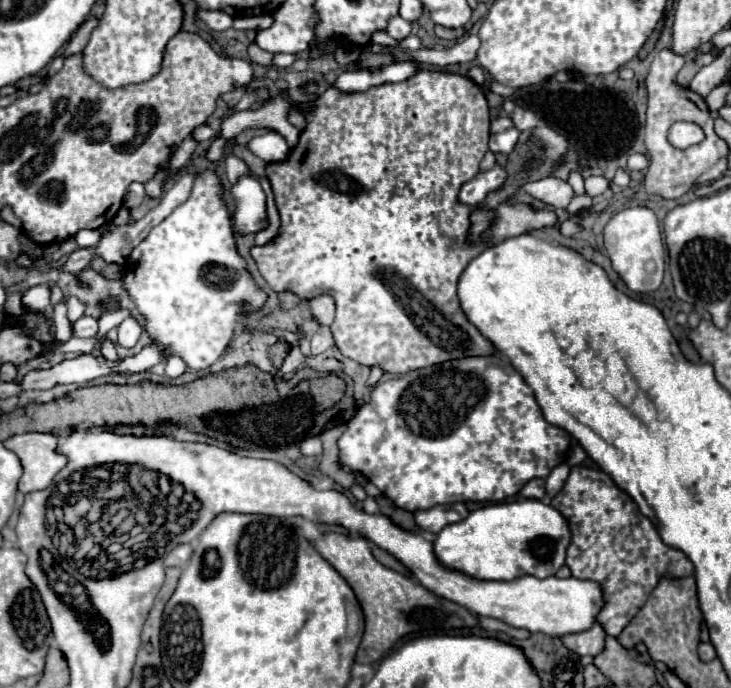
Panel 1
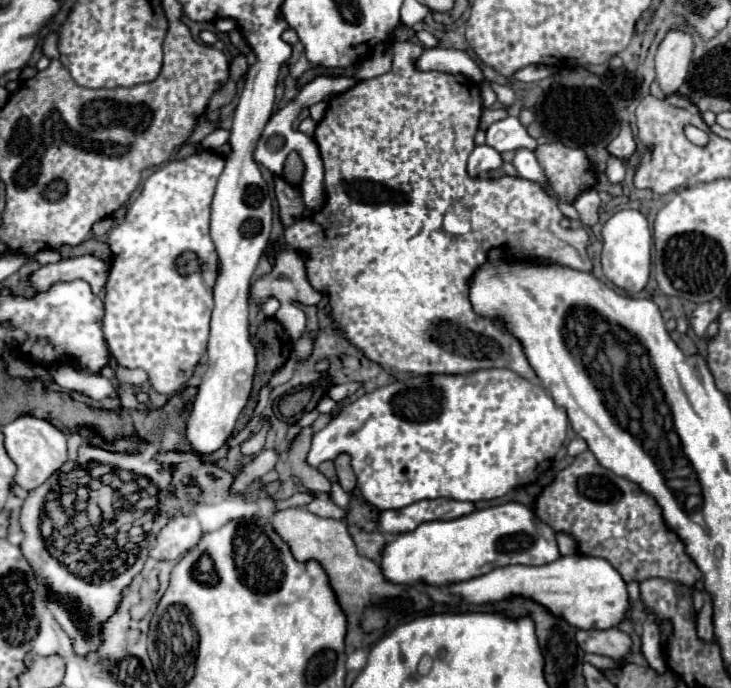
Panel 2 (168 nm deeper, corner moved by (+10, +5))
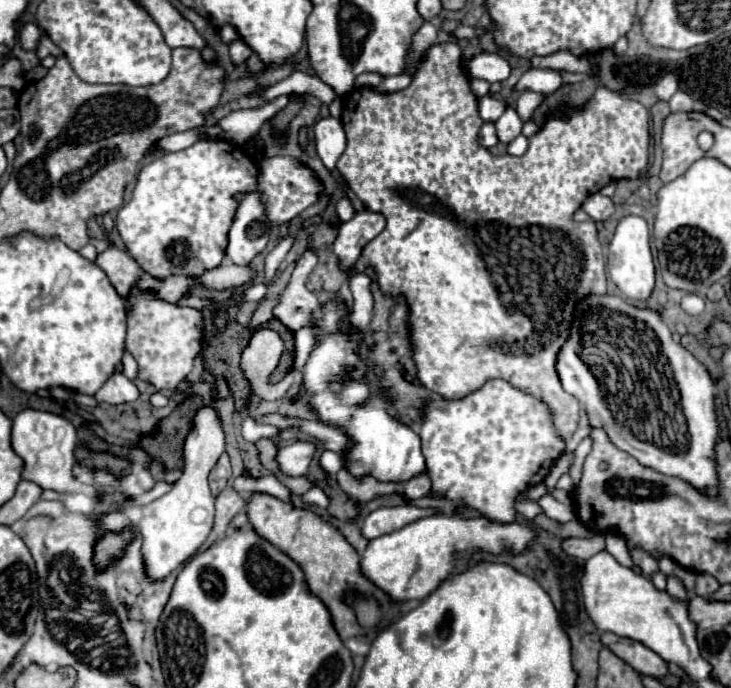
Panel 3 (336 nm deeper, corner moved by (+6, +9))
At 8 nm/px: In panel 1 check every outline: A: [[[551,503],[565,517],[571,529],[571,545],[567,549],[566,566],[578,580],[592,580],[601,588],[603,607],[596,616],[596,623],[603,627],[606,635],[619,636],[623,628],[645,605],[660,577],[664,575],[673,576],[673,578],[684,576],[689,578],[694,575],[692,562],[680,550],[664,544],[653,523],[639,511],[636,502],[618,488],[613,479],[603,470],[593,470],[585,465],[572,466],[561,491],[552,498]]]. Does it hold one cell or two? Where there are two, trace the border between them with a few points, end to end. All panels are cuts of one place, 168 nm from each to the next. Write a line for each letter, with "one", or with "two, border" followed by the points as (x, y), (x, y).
A: one

